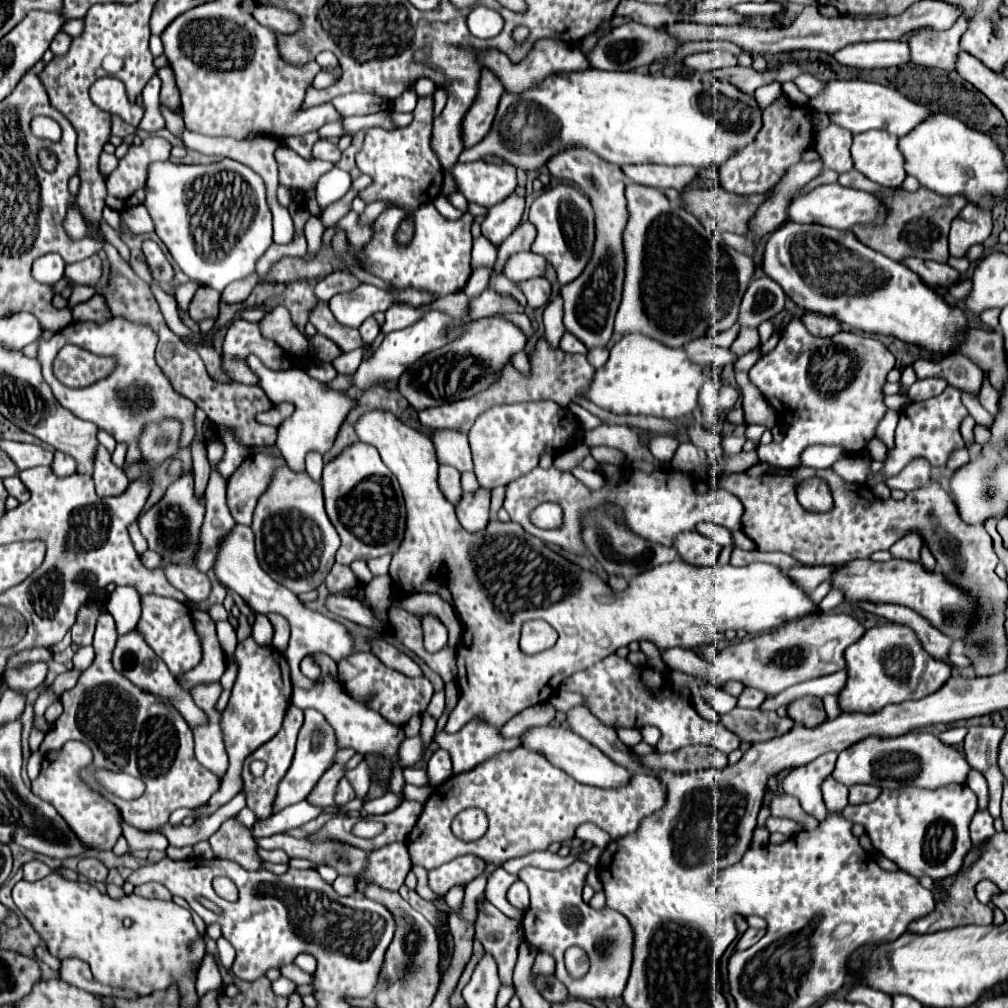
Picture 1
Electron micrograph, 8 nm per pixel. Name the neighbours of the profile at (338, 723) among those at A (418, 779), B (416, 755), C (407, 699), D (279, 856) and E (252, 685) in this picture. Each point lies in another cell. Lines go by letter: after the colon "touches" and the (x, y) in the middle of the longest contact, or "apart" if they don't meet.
A: touches (403, 776)
B: touches (398, 754)
C: touches (344, 687)
D: apart
E: touches (290, 694)

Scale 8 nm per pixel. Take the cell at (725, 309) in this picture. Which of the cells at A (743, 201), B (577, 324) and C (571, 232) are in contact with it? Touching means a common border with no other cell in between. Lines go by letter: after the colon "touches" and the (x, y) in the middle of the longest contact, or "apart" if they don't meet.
A: touches (699, 220)
B: touches (624, 265)
C: apart

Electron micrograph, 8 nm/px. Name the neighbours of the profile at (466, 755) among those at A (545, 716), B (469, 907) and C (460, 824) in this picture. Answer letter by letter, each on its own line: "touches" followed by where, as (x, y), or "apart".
A: touches (510, 735)
B: touches (488, 759)
C: apart

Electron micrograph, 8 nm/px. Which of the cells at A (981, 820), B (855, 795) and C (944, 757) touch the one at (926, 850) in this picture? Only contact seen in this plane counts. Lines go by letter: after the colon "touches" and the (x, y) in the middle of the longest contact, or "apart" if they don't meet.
A: touches (969, 828)
B: touches (866, 802)
C: touches (923, 786)

